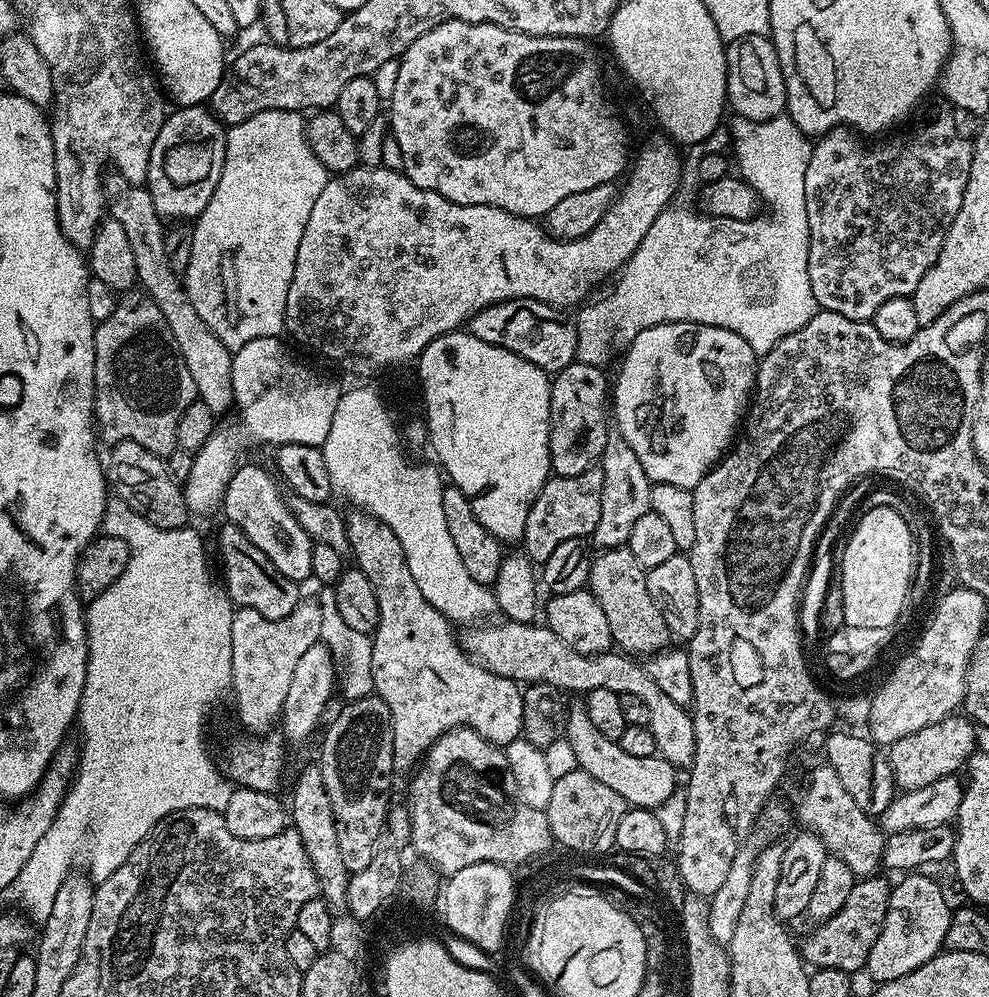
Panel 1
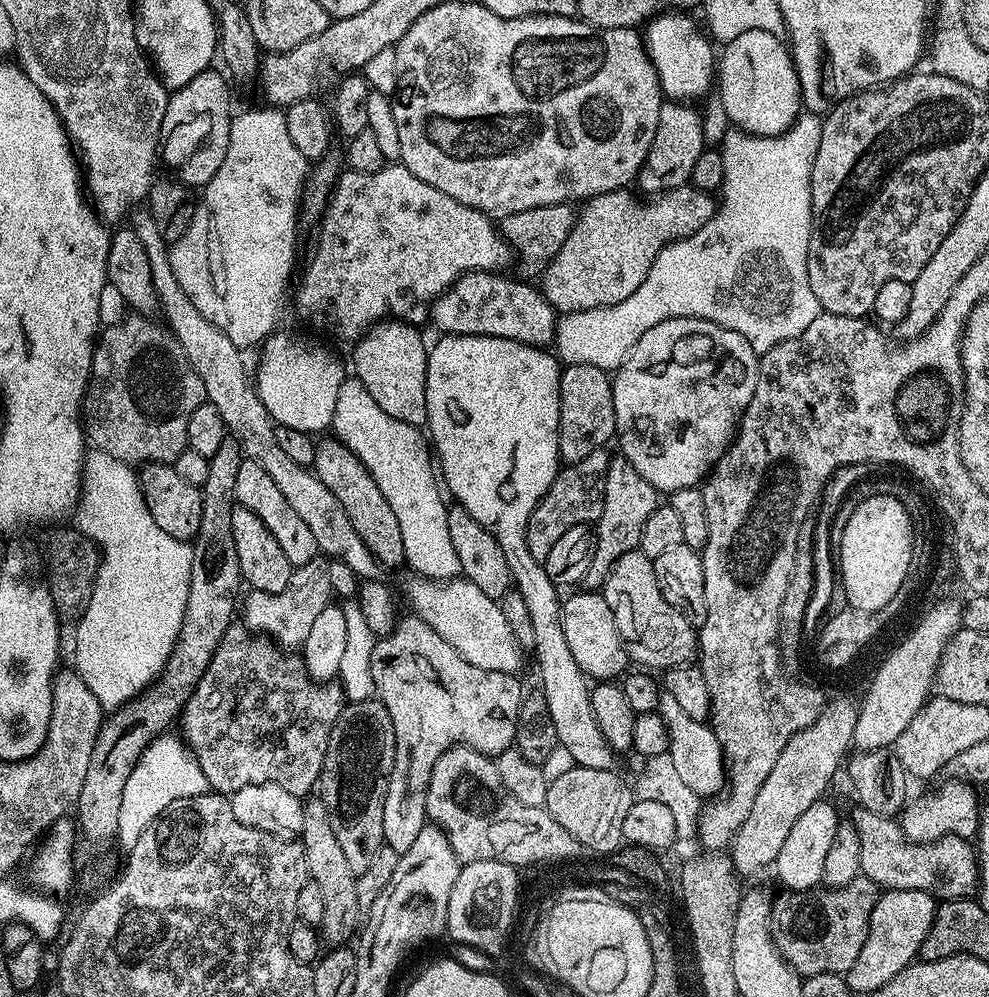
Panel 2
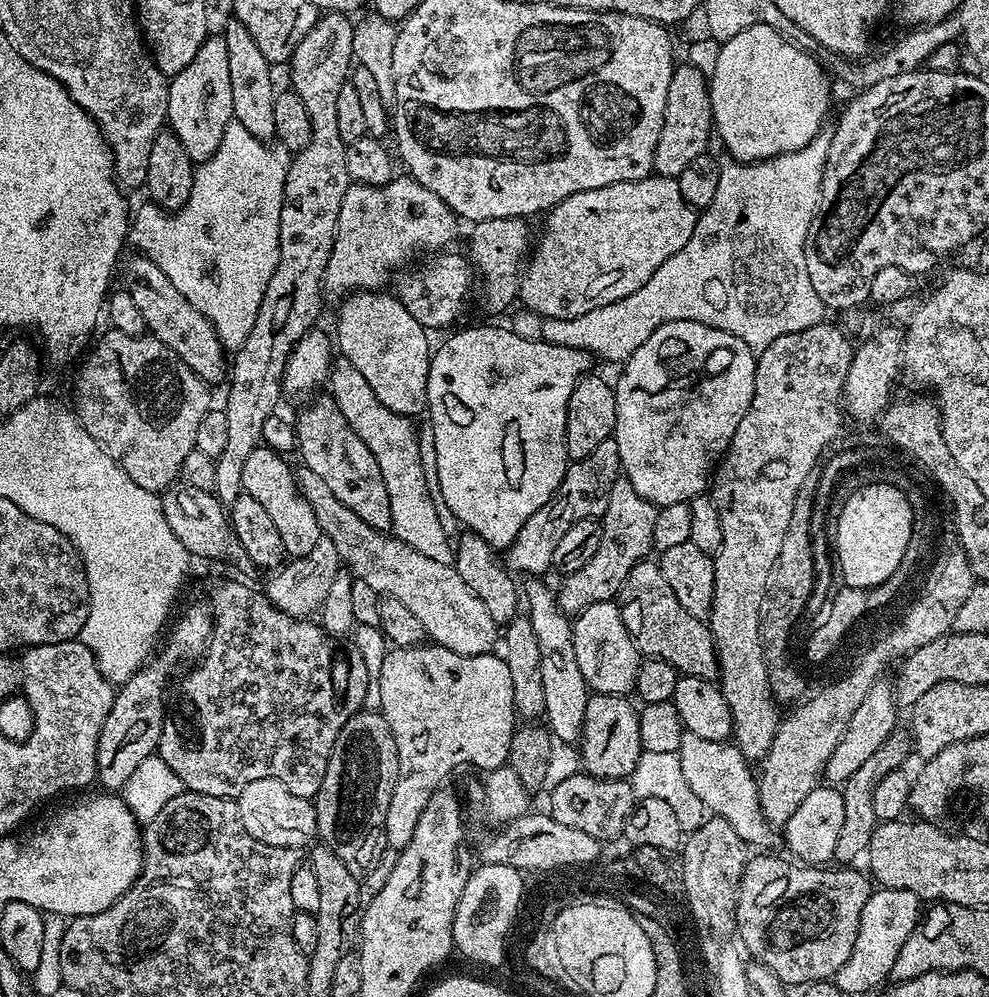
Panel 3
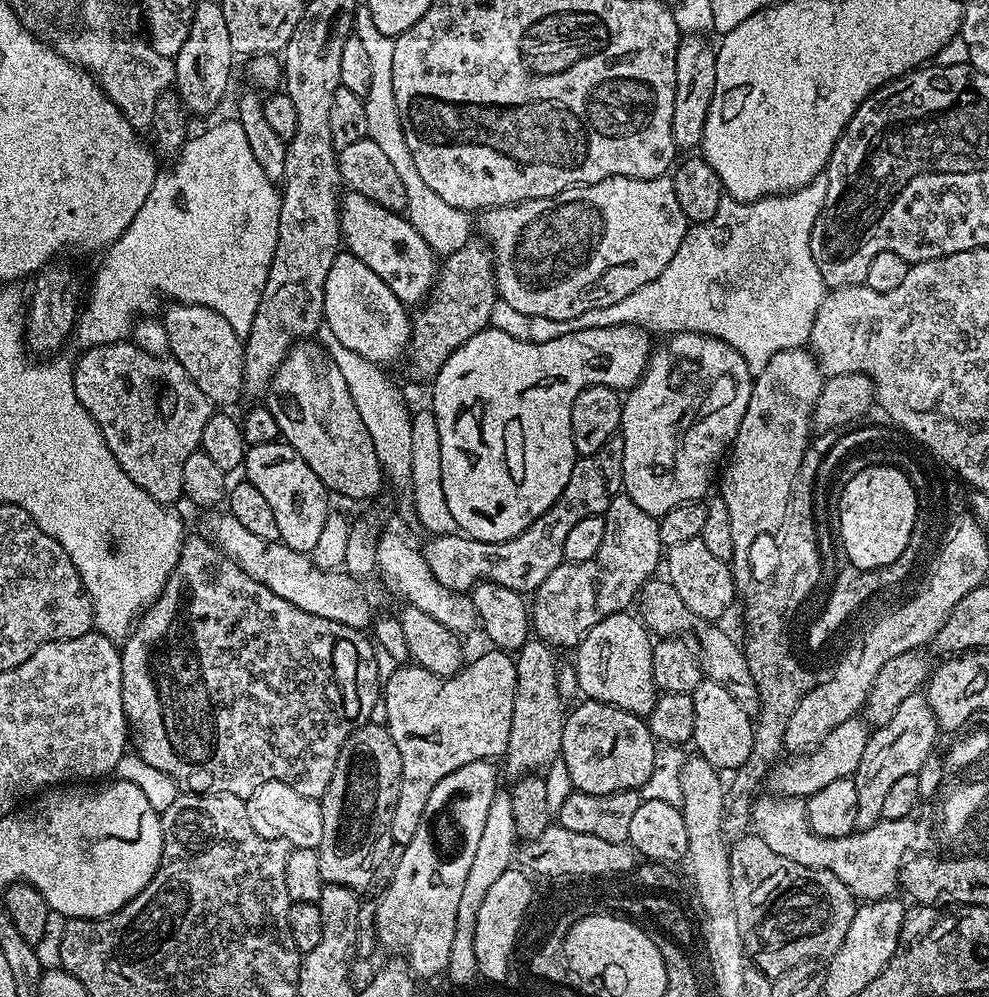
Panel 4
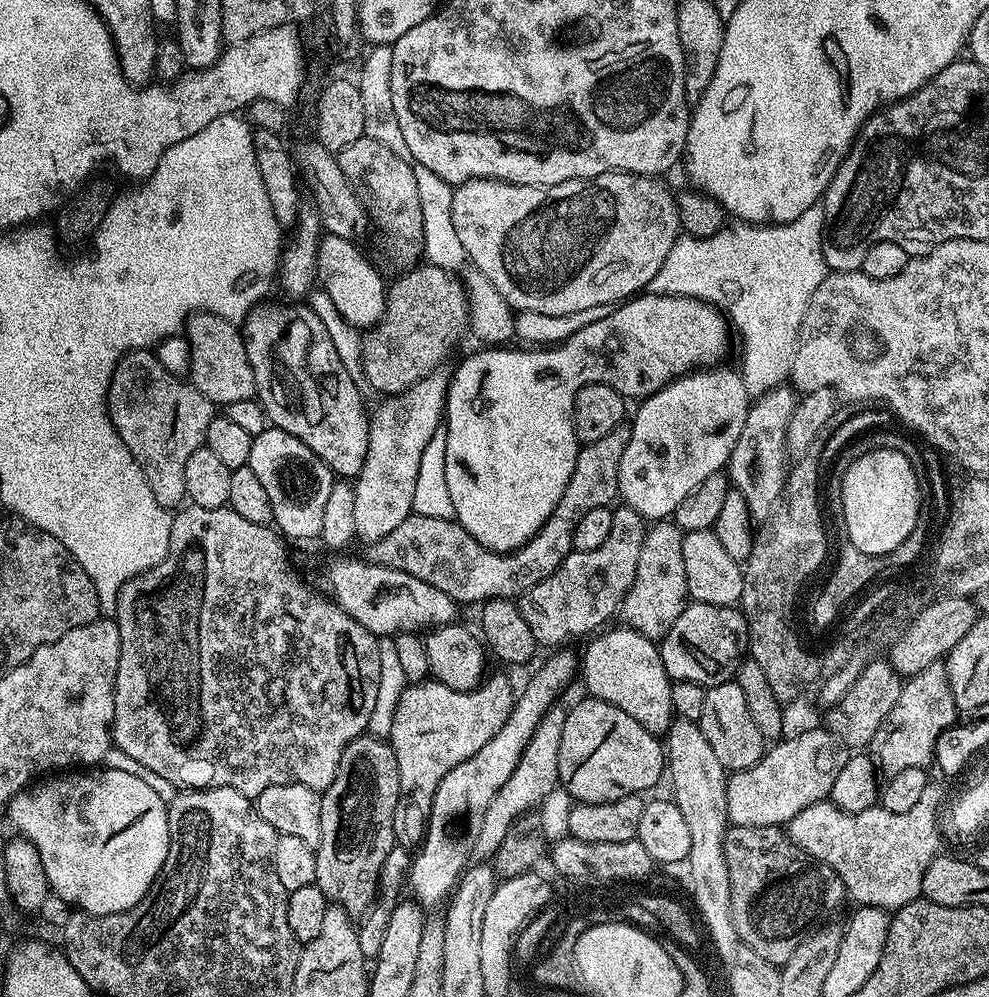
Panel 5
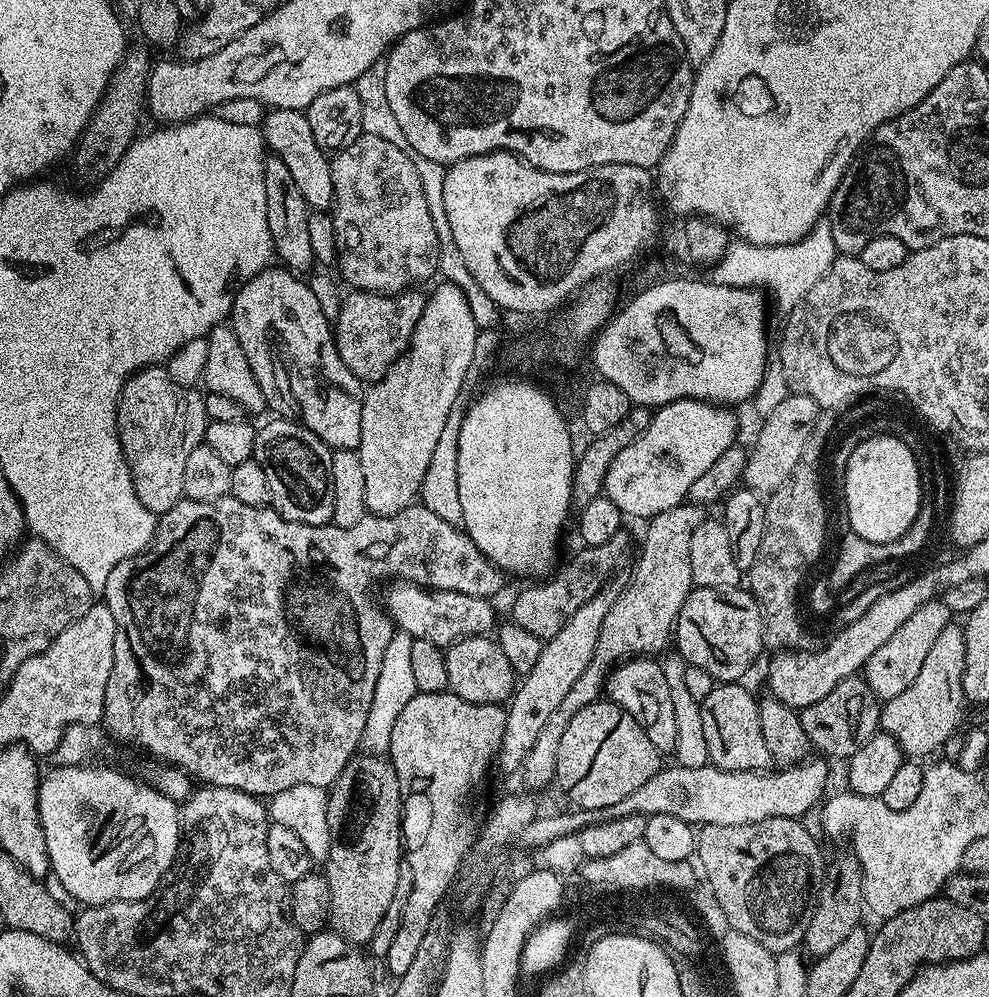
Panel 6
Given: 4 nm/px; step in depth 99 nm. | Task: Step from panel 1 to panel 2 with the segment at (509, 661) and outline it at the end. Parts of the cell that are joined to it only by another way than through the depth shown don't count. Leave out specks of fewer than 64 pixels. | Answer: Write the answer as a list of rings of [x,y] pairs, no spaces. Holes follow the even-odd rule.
[[[413,575],[411,579],[404,588],[412,603],[411,611],[420,616],[434,634],[450,642],[470,666],[491,672],[519,673],[526,652],[514,638],[514,630],[510,630],[510,622],[506,622],[497,601],[486,598],[478,586],[463,578],[427,580],[424,576]],[[661,691],[658,711],[666,722],[668,731],[667,754],[673,759],[679,777],[701,798],[711,798],[717,795],[725,787],[726,769],[720,743],[711,727],[705,721],[690,718],[690,714],[685,714],[682,711],[682,706],[678,706],[674,694],[669,692]]]

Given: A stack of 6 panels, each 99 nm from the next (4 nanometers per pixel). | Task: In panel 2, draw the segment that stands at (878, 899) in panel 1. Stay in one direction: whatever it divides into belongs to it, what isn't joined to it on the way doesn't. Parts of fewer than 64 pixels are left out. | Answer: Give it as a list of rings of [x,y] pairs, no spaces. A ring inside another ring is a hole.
[[[863,874],[844,888],[823,891],[815,895],[788,892],[777,895],[772,902],[772,940],[784,961],[801,977],[831,972],[846,974],[854,966],[862,942],[866,942],[870,914],[882,894],[880,885]]]

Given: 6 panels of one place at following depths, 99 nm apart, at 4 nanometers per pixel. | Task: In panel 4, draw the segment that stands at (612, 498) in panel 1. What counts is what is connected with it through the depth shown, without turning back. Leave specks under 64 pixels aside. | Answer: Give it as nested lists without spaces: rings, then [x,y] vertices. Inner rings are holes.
[[[623,494],[613,498],[610,502],[610,506],[604,512],[603,517],[606,522],[606,535],[602,538],[602,546],[598,546],[598,554],[594,554],[594,558],[586,558],[586,562],[574,562],[573,564],[565,562],[563,564],[559,564],[559,566],[557,566],[555,570],[547,576],[546,582],[542,582],[542,586],[538,586],[535,592],[531,593],[530,615],[532,617],[532,632],[553,649],[575,649],[577,645],[579,645],[580,641],[586,638],[586,634],[590,630],[594,630],[594,626],[598,626],[598,622],[602,622],[602,618],[606,618],[610,614],[618,614],[619,612],[631,609],[634,601],[640,595],[641,588],[643,588],[647,580],[653,579],[653,577],[657,575],[658,569],[661,567],[662,545],[660,542],[660,522],[657,517],[646,514],[646,510],[642,510],[642,506],[638,506],[634,503],[634,498],[630,498],[629,496]]]

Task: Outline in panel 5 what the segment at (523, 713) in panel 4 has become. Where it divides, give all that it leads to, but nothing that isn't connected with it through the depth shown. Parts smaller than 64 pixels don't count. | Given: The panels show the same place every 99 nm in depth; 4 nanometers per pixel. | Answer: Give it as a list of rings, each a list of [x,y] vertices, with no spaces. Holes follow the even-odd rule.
[[[553,706],[538,722],[538,728],[530,738],[526,750],[522,750],[522,756],[518,758],[518,764],[514,766],[514,774],[506,778],[502,790],[494,794],[490,807],[486,809],[486,818],[482,818],[482,831],[478,834],[478,842],[472,851],[472,860],[476,862],[488,862],[496,855],[496,851],[502,846],[506,834],[510,834],[510,826],[519,816],[527,816],[533,811],[535,804],[544,804],[547,795],[557,791],[560,775],[558,774],[558,746],[562,742],[562,726],[566,726],[567,711],[560,706]]]

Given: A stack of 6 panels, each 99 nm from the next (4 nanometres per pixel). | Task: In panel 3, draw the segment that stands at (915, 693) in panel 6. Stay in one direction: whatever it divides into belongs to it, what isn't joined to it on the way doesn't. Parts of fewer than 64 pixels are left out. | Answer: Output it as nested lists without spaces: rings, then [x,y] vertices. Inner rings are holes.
[[[893,732],[890,738],[886,738],[886,742],[882,742],[882,746],[878,746],[878,750],[874,750],[874,754],[870,754],[867,762],[860,769],[854,770],[852,777],[844,781],[842,791],[846,802],[846,822],[842,822],[842,830],[838,833],[838,846],[834,846],[834,857],[837,861],[856,862],[852,860],[858,859],[859,856],[861,859],[867,853],[870,838],[878,823],[874,814],[872,792],[876,784],[886,778],[886,774],[897,771],[903,765],[900,763],[907,758],[908,752],[910,756],[910,740],[905,733],[903,736],[902,732]]]

